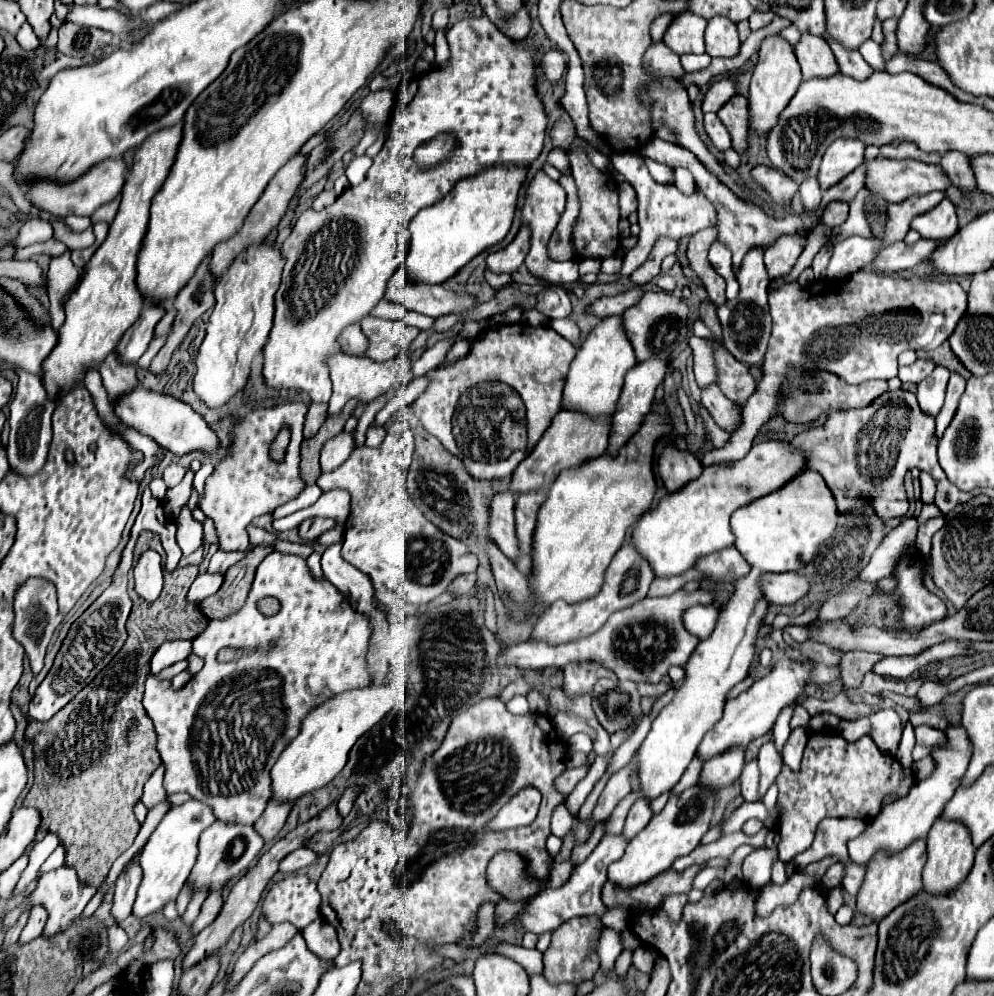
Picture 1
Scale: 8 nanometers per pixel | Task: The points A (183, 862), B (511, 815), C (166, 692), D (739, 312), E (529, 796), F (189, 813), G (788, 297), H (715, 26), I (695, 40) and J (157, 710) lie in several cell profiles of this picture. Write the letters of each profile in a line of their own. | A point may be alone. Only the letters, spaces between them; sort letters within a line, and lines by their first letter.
A F
B E
C J
D
G
H
I

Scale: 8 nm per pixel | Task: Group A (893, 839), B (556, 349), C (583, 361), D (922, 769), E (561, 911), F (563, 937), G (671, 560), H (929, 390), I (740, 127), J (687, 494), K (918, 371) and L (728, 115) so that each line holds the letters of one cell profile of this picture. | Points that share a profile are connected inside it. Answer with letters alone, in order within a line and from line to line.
A
B
C
D
E
F
G J
H
I L
K

